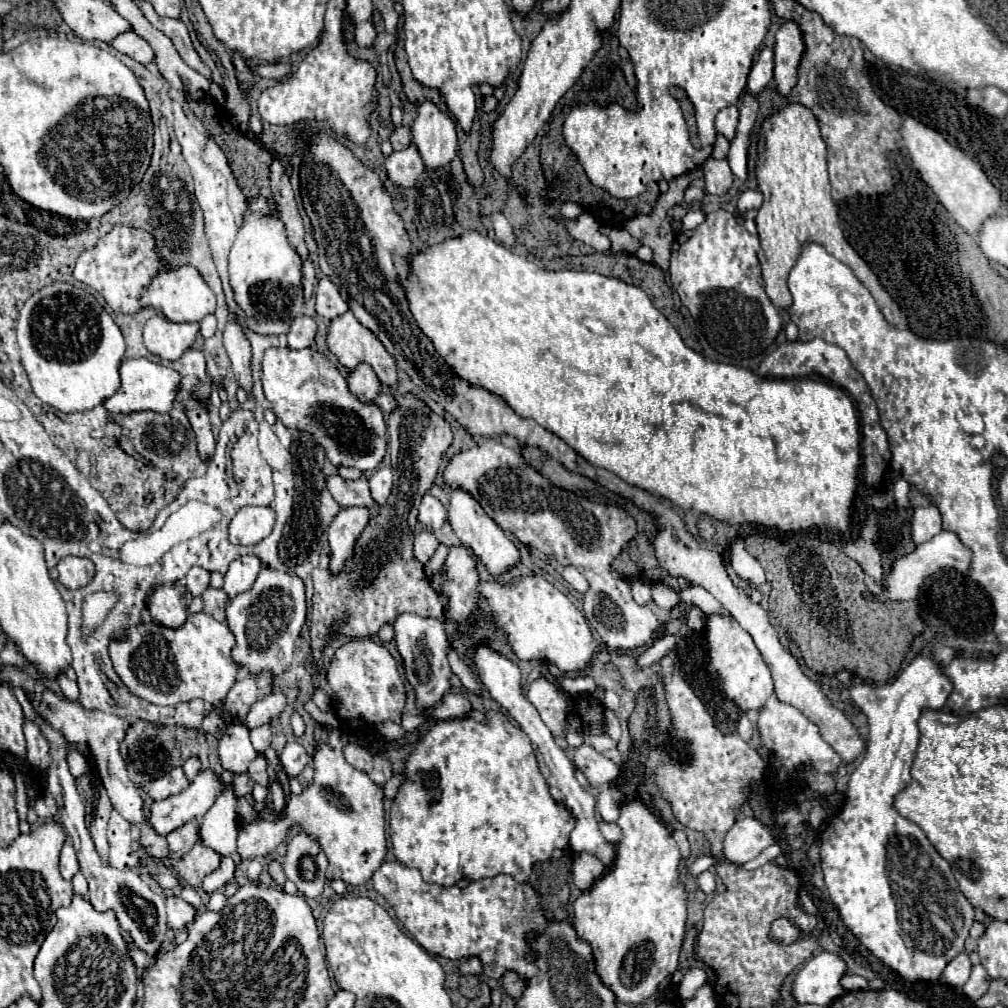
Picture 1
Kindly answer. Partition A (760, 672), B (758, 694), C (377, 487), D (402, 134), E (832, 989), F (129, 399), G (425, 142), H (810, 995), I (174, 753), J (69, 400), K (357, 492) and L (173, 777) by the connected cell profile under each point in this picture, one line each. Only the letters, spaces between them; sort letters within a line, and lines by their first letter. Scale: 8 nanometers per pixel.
A B
C
D
E H
F
G
I
J
K
L

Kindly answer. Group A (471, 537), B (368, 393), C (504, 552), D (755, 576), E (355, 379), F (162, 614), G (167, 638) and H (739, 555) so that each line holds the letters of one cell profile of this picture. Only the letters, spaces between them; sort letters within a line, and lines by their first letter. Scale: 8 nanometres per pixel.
A C
B E
D H
F
G

